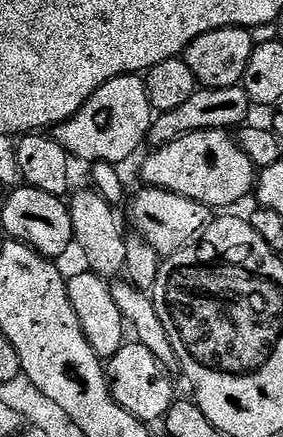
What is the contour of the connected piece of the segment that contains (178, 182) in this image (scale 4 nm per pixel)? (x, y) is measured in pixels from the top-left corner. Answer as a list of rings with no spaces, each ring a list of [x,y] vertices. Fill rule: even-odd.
[[[200,129],[198,133],[188,133],[171,143],[152,150],[153,154],[141,165],[141,177],[146,186],[166,189],[172,193],[183,195],[187,199],[195,199],[208,205],[214,211],[225,211],[228,205],[237,205],[245,196],[252,194],[259,172],[257,166],[245,154],[236,140],[229,138],[224,129]]]

